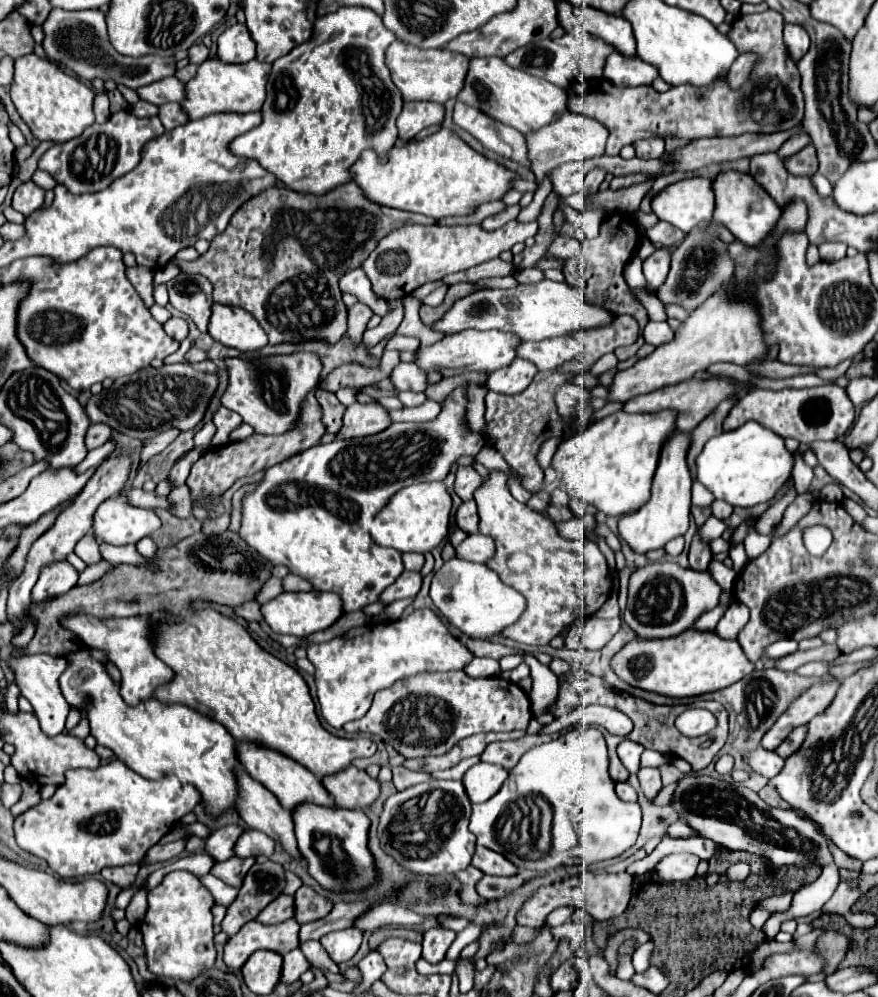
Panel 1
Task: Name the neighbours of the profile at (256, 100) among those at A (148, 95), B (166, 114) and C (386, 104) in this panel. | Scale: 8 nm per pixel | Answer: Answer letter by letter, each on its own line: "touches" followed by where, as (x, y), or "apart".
A: touches (184, 94)
B: touches (183, 111)
C: touches (266, 86)

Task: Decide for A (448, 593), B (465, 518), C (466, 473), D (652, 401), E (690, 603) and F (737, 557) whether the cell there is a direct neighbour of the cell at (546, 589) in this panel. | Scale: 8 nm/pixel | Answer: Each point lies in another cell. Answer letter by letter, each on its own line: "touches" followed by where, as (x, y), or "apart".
A: touches (514, 589)
B: touches (477, 513)
C: touches (476, 489)
D: apart
E: apart
F: apart

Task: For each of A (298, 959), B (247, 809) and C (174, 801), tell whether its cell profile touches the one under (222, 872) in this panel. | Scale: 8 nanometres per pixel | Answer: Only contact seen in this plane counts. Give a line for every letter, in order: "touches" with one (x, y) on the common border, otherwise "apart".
A: apart
B: apart
C: apart

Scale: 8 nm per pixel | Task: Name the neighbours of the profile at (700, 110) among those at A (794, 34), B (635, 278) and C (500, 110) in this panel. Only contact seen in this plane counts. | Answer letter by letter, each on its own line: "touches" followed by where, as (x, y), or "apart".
A: touches (785, 45)
B: apart
C: touches (566, 100)

